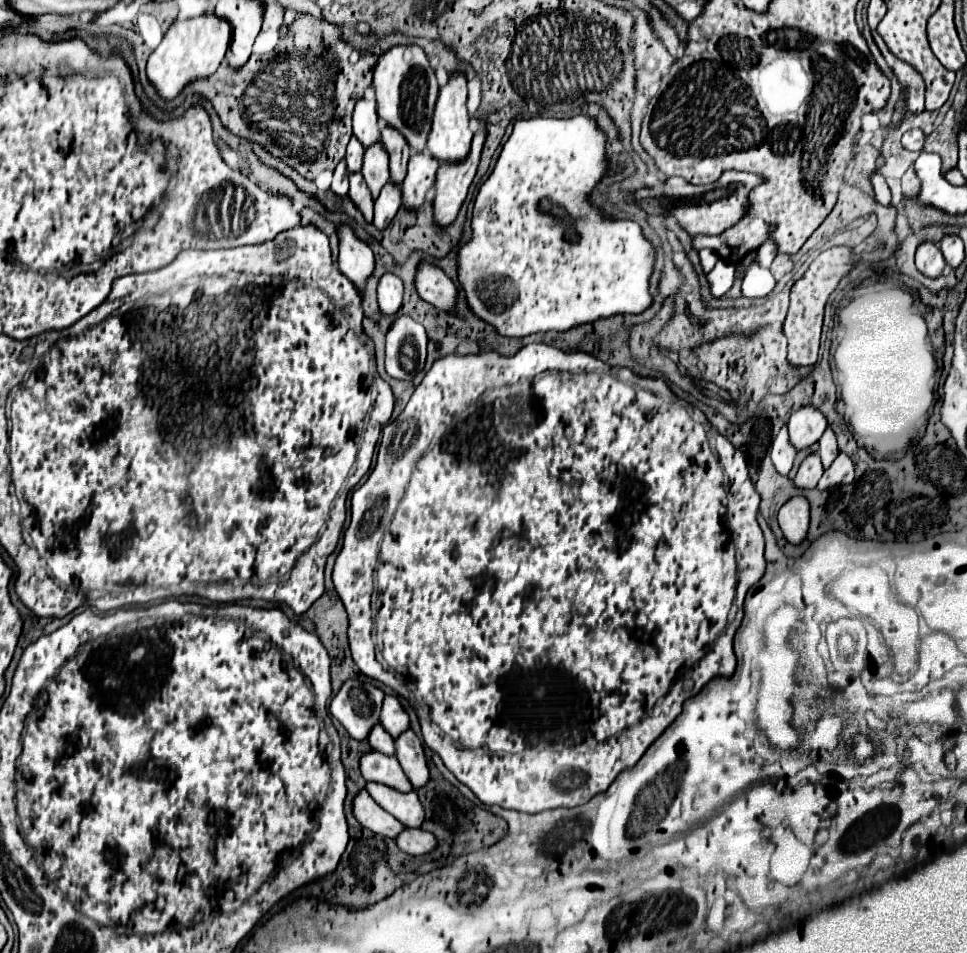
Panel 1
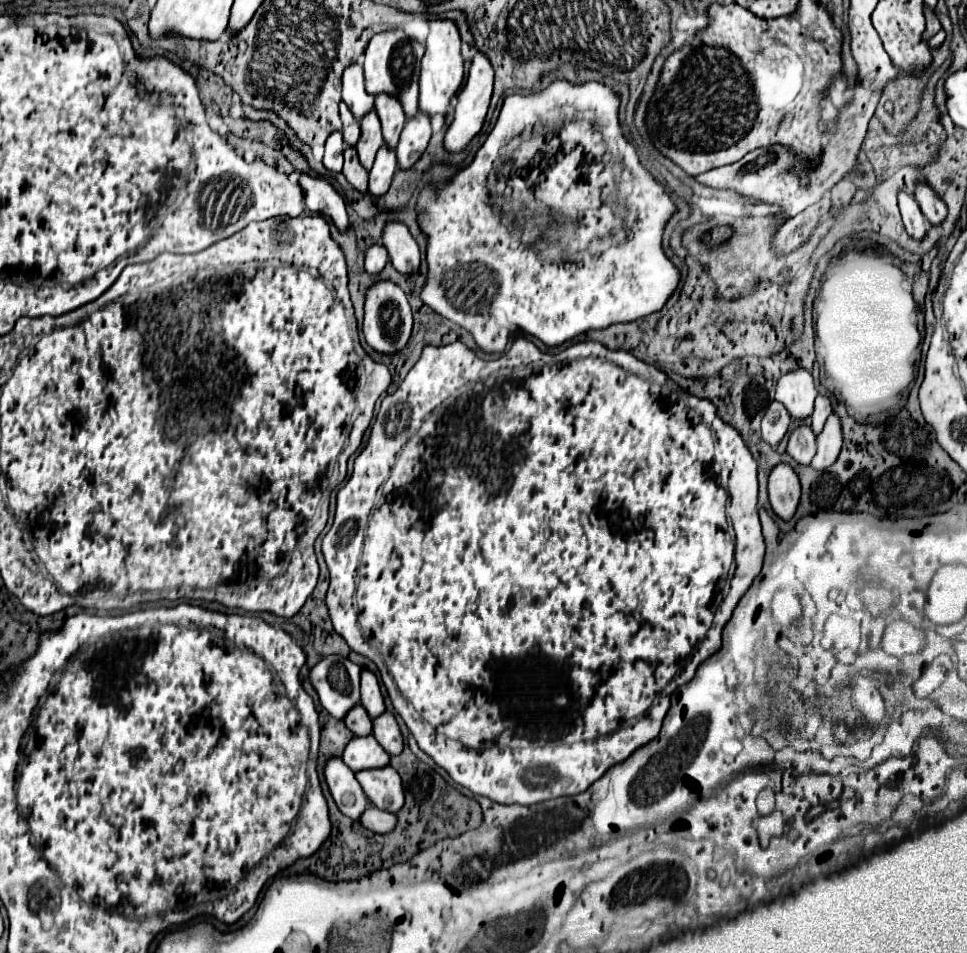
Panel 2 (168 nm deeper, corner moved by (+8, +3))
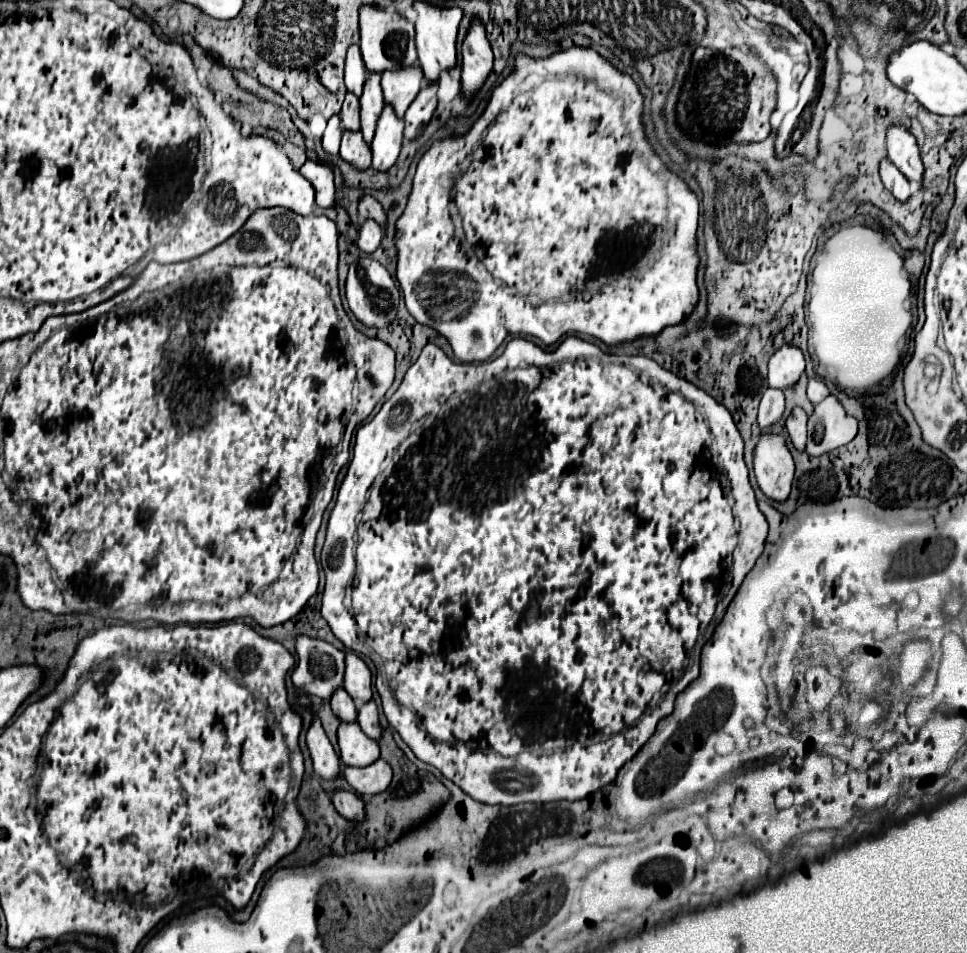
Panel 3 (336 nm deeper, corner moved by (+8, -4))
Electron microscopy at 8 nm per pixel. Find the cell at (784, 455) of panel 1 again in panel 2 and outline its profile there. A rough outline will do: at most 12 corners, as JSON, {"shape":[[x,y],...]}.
{"shape":[[771,401],[761,421],[763,439],[777,447],[791,425],[789,411]]}

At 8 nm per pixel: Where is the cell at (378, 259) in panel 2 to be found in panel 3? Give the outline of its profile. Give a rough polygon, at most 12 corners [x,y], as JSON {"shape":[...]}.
{"shape":[[373,220],[361,226],[357,246],[373,254],[383,240],[381,228]]}

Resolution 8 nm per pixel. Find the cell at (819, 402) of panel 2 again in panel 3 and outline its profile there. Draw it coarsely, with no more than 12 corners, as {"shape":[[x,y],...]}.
{"shape":[[809,380],[807,396],[819,404],[829,394],[823,380]]}

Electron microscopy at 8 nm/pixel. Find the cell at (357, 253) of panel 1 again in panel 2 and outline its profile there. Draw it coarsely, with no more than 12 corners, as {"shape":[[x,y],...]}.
{"shape":[[301,173],[305,205],[349,227],[345,201],[327,179]]}

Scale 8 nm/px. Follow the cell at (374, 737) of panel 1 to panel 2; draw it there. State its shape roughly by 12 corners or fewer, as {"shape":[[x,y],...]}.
{"shape":[[361,703],[351,707],[343,723],[355,735],[369,735],[371,717]]}

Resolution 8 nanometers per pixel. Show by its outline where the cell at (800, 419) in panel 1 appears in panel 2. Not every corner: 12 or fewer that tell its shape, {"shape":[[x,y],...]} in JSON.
{"shape":[[803,367],[777,379],[775,399],[793,419],[811,415],[817,389]]}

